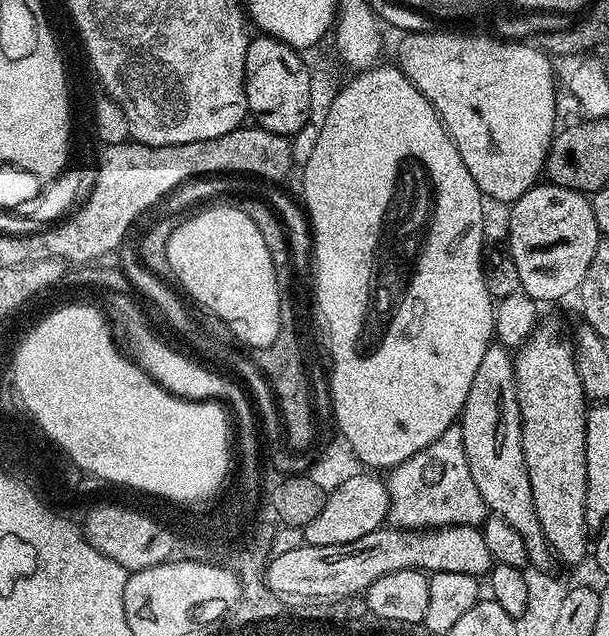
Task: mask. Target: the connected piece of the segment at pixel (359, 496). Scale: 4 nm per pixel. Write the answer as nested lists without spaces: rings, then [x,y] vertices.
[[[362,472],[351,476],[339,488],[328,491],[323,512],[303,527],[304,541],[310,546],[346,546],[371,532],[382,529],[389,517],[389,493],[384,481],[372,473]]]

